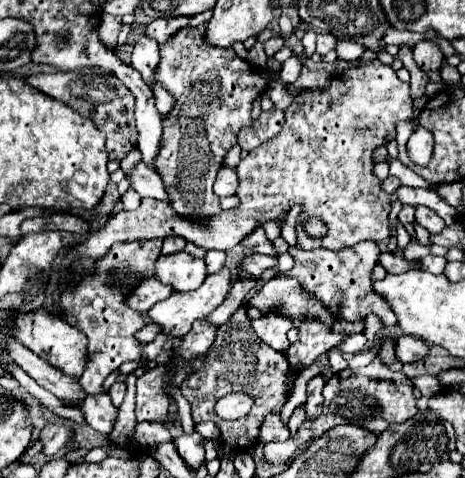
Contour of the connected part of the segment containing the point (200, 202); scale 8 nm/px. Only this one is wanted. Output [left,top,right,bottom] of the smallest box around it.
[155,26,267,222]

